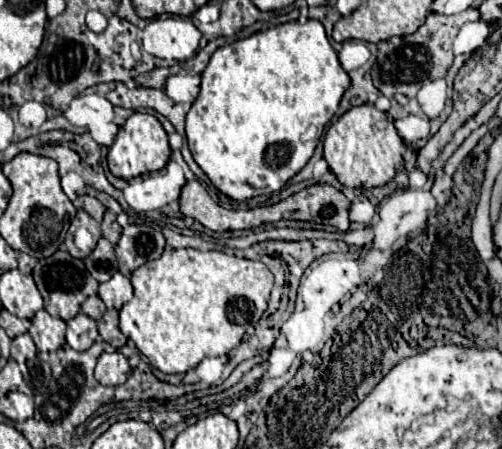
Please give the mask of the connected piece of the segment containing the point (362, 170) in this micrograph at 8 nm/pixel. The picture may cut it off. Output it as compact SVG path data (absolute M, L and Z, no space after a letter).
M371 104L347 110L337 122L329 126L323 140L323 152L329 168L337 180L347 188L373 188L387 184L401 168L403 140L397 134L393 120Z

